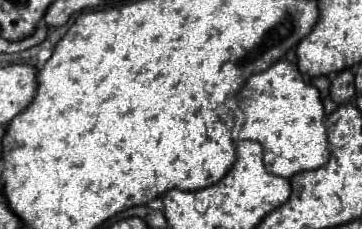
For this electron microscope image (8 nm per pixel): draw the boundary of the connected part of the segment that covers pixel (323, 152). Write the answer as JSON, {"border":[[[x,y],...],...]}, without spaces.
{"border":[[[276,61],[270,69],[256,73],[246,81],[236,101],[246,115],[240,139],[258,141],[264,147],[264,165],[268,173],[290,179],[300,171],[318,169],[330,159],[320,91],[304,79],[294,63]]]}

